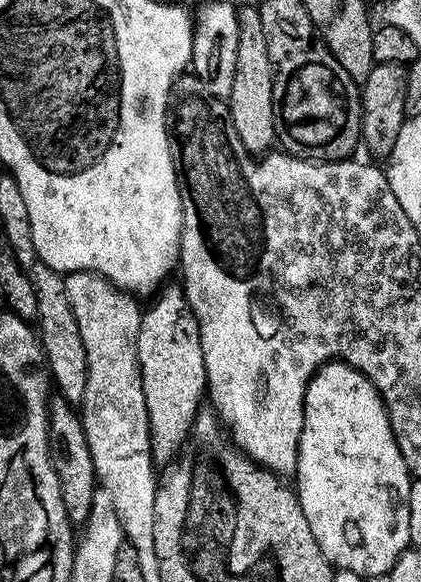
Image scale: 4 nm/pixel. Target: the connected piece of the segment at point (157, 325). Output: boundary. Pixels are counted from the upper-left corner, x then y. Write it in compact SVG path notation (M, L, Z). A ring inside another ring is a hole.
M168 283L159 290L156 302L149 309L145 308L140 315L140 334L138 335L138 363L142 375L142 391L146 395L146 411L152 432L152 459L157 466L167 466L176 460L186 444L196 414L201 412L200 400L205 400L208 388L208 376L202 355L200 328L198 319L184 295L183 284Z

